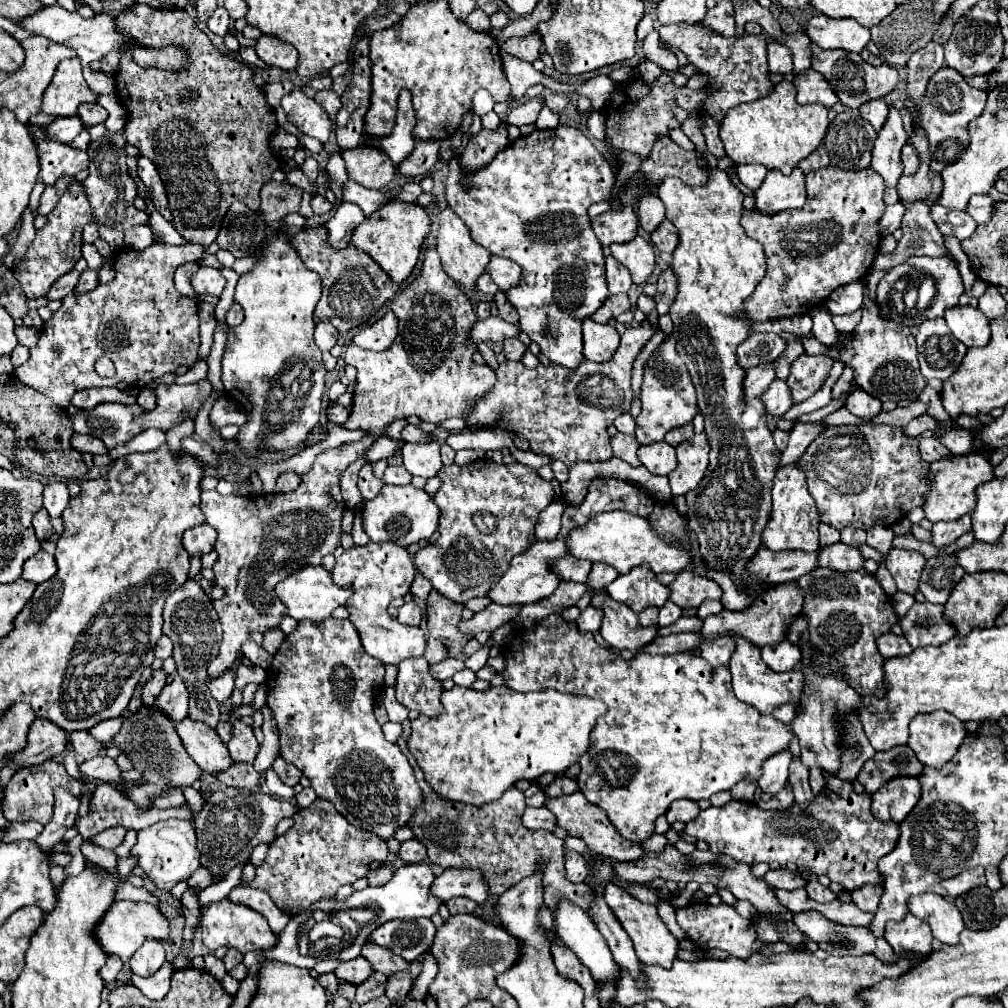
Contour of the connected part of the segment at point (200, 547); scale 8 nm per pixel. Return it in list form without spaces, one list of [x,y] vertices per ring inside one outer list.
[[[208,523],[188,529],[182,539],[182,545],[190,553],[190,557],[202,557],[214,551],[214,543],[216,543],[216,531]]]

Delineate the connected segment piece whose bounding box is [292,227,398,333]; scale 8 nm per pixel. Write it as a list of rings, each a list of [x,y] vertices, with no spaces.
[[[324,227],[304,229],[292,237],[292,245],[302,257],[304,265],[316,271],[322,279],[322,297],[314,309],[314,321],[330,321],[340,333],[346,333],[354,327],[364,325],[386,301],[396,295],[398,285],[392,283],[380,265],[364,255],[364,251],[352,245],[348,245],[344,251],[334,251],[326,243],[326,235],[328,231]]]

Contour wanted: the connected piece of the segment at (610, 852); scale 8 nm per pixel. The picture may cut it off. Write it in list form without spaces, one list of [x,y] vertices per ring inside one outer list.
[[[576,791],[572,795],[546,797],[544,807],[548,807],[556,815],[558,827],[566,829],[568,835],[572,835],[572,837],[580,837],[588,845],[588,849],[594,851],[594,853],[600,853],[600,855],[616,859],[616,861],[634,861],[634,859],[640,859],[644,855],[642,845],[628,841],[618,831],[614,831],[614,825],[606,819],[606,813],[600,807],[588,803],[580,791]]]

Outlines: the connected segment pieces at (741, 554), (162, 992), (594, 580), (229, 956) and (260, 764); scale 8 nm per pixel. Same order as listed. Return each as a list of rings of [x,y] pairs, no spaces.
[[[706,169],[708,181],[704,185],[686,185],[678,177],[666,177],[658,187],[658,197],[666,205],[666,219],[678,229],[678,247],[672,253],[672,271],[678,279],[678,295],[672,303],[670,317],[674,321],[672,337],[676,339],[676,351],[684,359],[694,387],[698,395],[698,407],[706,419],[706,433],[710,435],[710,465],[700,481],[700,485],[686,495],[688,499],[688,523],[690,529],[698,535],[700,555],[712,569],[724,569],[734,573],[734,579],[746,579],[756,585],[758,579],[748,575],[746,565],[754,557],[760,547],[762,529],[770,517],[770,491],[772,479],[776,475],[776,463],[780,459],[780,451],[772,441],[772,433],[764,421],[766,411],[758,401],[756,409],[760,413],[758,427],[746,427],[742,423],[742,413],[748,403],[744,401],[744,369],[736,363],[736,347],[748,339],[750,321],[742,321],[736,317],[742,311],[742,303],[750,297],[758,285],[758,281],[766,273],[766,255],[758,241],[750,239],[740,225],[742,215],[742,199],[744,195],[732,185],[728,175],[720,169]]]
[[[166,961],[154,975],[150,977],[138,977],[138,975],[132,975],[132,983],[152,1001],[160,1001],[166,997],[166,993],[170,991],[170,977],[172,973],[176,971],[176,967]]]
[[[592,563],[592,571],[588,575],[586,585],[592,589],[602,589],[608,583],[612,583],[616,577],[618,577],[618,573],[612,567],[608,567],[606,563]]]
[[[228,949],[226,951],[226,955],[222,957],[222,961],[224,961],[224,967],[226,967],[226,971],[230,971],[230,969],[234,969],[238,963],[242,963],[242,953],[240,951],[234,951],[234,949]]]
[[[264,705],[262,707],[262,713],[264,713],[264,725],[262,725],[262,731],[264,731],[264,741],[260,743],[260,751],[256,755],[256,763],[254,763],[254,769],[258,773],[264,773],[272,767],[272,761],[278,757],[280,753],[280,743],[278,743],[278,731],[276,731],[276,721],[272,717],[272,711]]]

